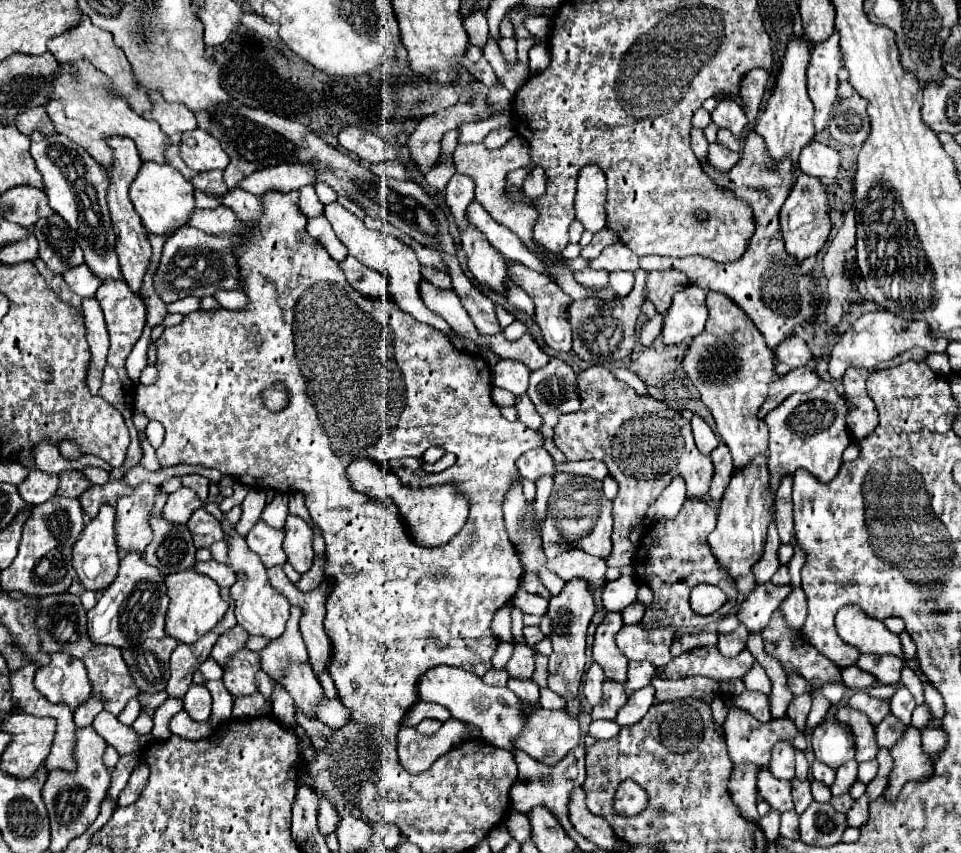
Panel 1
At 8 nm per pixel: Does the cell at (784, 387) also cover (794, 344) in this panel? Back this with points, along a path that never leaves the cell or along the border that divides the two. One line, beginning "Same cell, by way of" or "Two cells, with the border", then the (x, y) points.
Two cells, with the border (779, 376), (789, 373), (790, 371), (792, 371), (792, 369), (802, 367), (812, 368), (816, 370)

